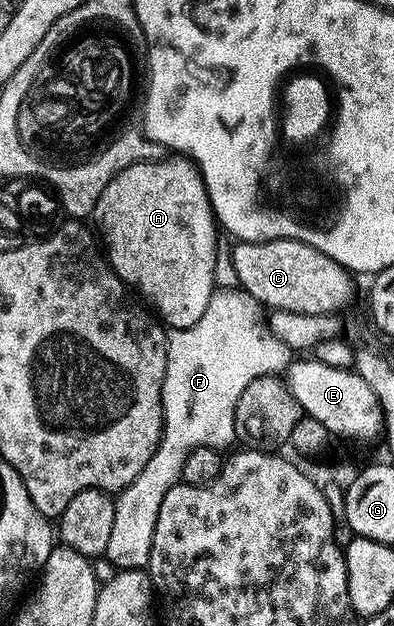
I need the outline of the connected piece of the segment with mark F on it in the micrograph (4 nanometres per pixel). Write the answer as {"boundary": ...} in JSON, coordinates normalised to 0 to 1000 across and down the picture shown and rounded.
{"boundary":[[[617,462],[558,463],[541,463],[523,487],[523,500],[503,506],[492,521],[447,526],[429,534],[426,575],[416,597],[416,693],[391,730],[371,736],[371,749],[360,749],[345,767],[302,786],[292,799],[289,845],[279,845],[279,871],[269,871],[264,879],[264,887],[287,899],[287,907],[373,907],[411,794],[421,794],[444,772],[459,770],[480,722],[497,714],[569,717],[589,700],[602,700],[599,649],[604,634],[614,634],[614,621],[624,621],[624,615],[635,615],[635,609],[660,599],[718,594],[744,578],[746,562],[690,530],[673,492],[642,471]]]}

